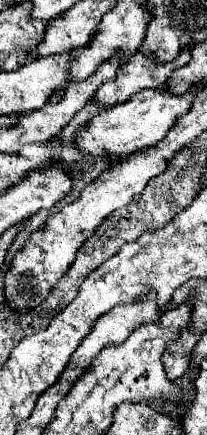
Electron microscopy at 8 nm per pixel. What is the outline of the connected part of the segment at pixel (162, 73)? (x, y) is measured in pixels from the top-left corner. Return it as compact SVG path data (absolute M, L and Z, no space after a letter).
M183 50L173 62L169 64L155 64L151 56L145 56L141 52L127 58L123 66L119 66L115 80L107 80L93 96L93 102L99 106L115 106L121 102L127 102L133 94L145 90L145 88L163 88L167 78L173 70L179 66L185 66L185 62L191 60L189 50Z

